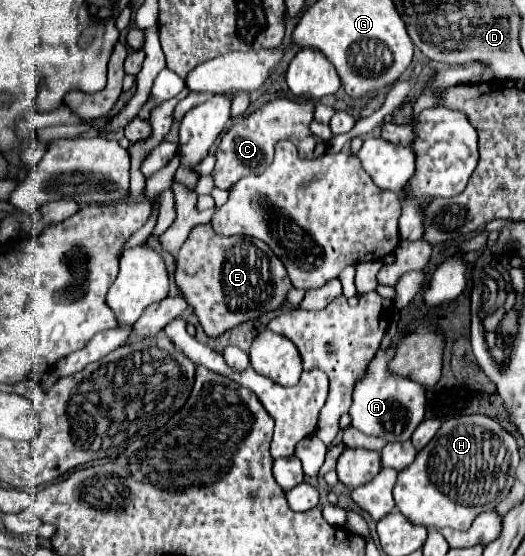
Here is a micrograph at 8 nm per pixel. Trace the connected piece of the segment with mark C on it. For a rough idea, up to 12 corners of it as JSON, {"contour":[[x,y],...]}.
{"contour":[[272,99],[222,137],[216,187],[262,173],[278,141],[314,155],[312,103]]}

